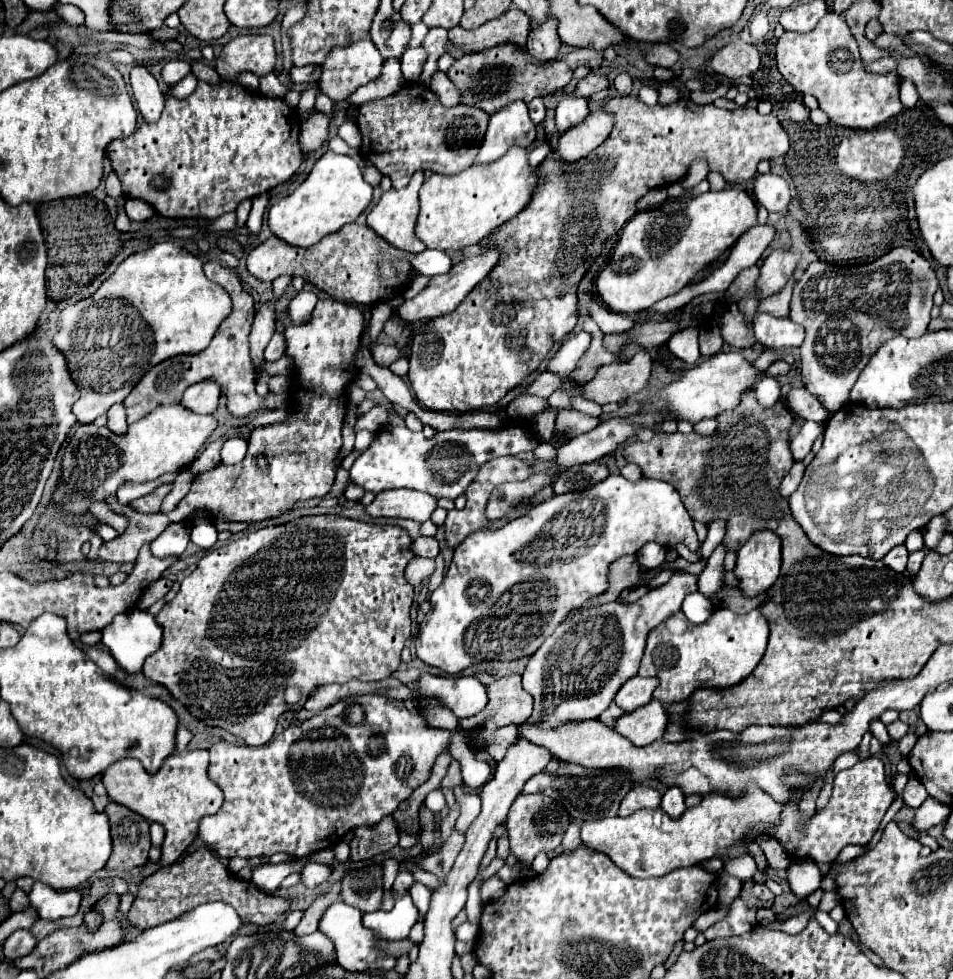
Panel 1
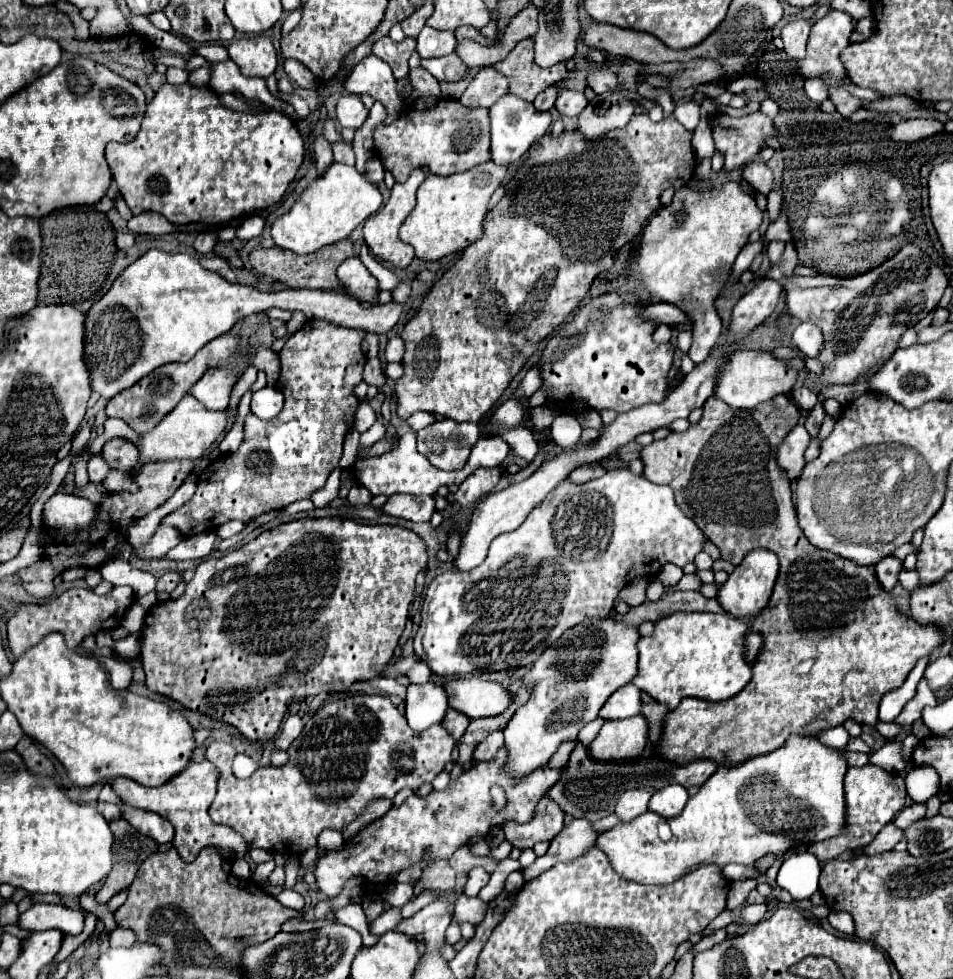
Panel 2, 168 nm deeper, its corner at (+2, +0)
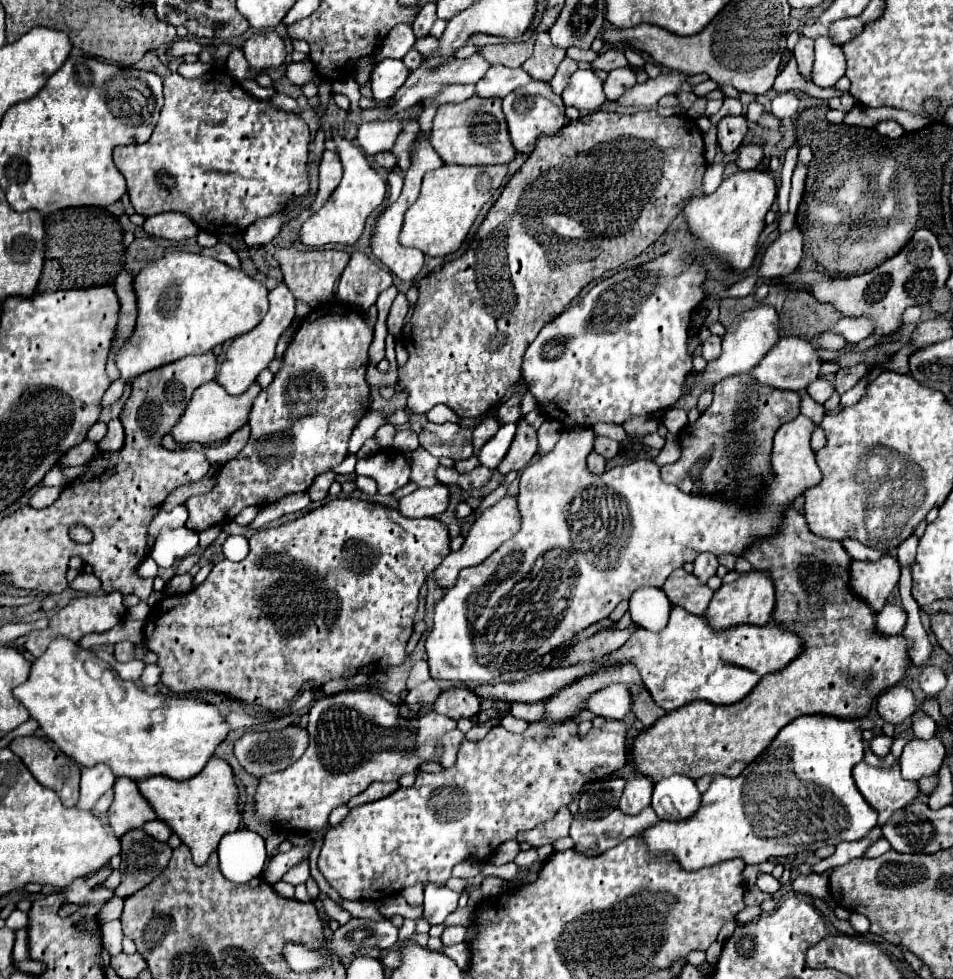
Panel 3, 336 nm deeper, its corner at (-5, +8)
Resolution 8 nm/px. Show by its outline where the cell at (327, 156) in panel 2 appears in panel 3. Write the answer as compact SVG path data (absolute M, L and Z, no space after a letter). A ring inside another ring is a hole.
M326 150L320 162L320 186L318 186L318 194L316 200L312 202L310 210L316 212L320 206L324 206L324 202L328 200L328 196L334 192L334 188L340 184L342 180L342 164L336 152Z

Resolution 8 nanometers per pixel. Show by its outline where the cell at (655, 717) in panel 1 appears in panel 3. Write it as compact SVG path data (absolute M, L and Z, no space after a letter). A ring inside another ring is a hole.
M568 720L568 722L560 724L560 728L556 728L552 734L544 734L544 726L536 722L536 724L530 724L522 734L512 734L512 732L504 730L502 726L496 726L496 728L492 728L486 734L486 738L482 738L478 742L464 740L460 750L458 750L458 760L456 760L456 764L450 770L442 770L440 774L420 772L416 782L414 782L414 786L398 788L394 794L390 794L390 796L386 796L386 798L382 798L378 802L370 802L370 804L358 806L358 808L348 812L348 816L344 818L342 824L338 824L334 828L328 828L326 840L324 840L322 850L320 850L318 868L324 874L324 878L328 880L328 884L346 900L360 900L360 898L378 900L378 898L386 898L386 896L398 894L402 888L414 886L414 884L438 884L438 886L442 886L450 878L450 872L452 872L452 868L458 862L464 862L464 860L488 860L502 842L514 838L520 830L532 830L540 822L548 822L548 818L552 818L552 814L556 814L556 810L560 806L570 804L572 796L582 790L582 786L584 786L584 782L588 782L588 778L604 778L604 776L616 772L618 768L622 768L626 764L626 756L628 756L626 730L628 730L628 724L624 720L606 720L602 728L592 728L586 734L586 738L580 738L576 734L574 722Z

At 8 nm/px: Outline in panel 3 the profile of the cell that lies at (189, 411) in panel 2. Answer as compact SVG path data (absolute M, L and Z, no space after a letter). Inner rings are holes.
M212 380L206 382L202 386L198 386L182 414L182 418L178 420L178 424L172 428L172 438L178 444L188 444L188 442L200 442L200 444L214 444L220 442L224 438L228 438L232 432L236 432L244 422L248 422L248 414L250 414L250 406L254 402L254 398L260 394L260 384L254 382L244 394L240 396L230 396L224 390L220 390L220 386Z

